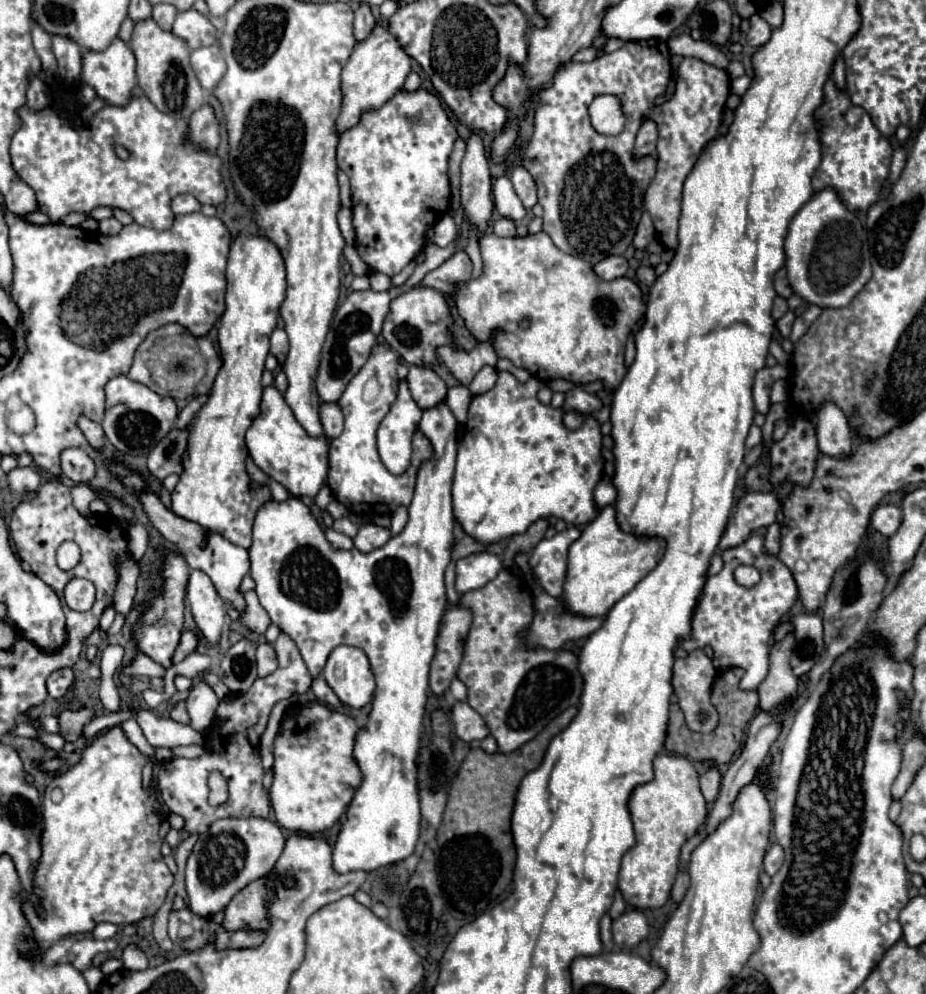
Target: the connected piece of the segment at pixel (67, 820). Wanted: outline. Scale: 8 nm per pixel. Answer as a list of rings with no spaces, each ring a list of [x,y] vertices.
[[[112,727],[96,735],[96,739],[84,749],[80,763],[54,777],[46,787],[42,803],[44,831],[40,833],[44,855],[40,855],[40,871],[36,871],[36,891],[44,895],[44,915],[28,903],[28,895],[22,895],[22,911],[40,953],[68,935],[94,931],[102,921],[116,925],[136,923],[153,916],[164,903],[174,877],[160,855],[160,801],[152,791],[142,787],[142,767],[146,761],[148,757],[140,755],[124,731],[120,727]]]

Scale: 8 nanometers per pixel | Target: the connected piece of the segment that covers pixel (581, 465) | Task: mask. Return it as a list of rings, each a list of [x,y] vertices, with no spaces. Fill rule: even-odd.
[[[498,371],[494,389],[474,395],[470,401],[466,433],[458,445],[452,497],[456,521],[462,523],[464,531],[480,543],[504,541],[516,533],[524,533],[540,517],[556,515],[568,525],[584,527],[586,523],[592,523],[596,515],[600,515],[600,507],[594,501],[594,489],[602,477],[604,459],[600,423],[594,413],[600,411],[602,401],[582,389],[572,389],[566,393],[564,407],[554,409],[550,405],[542,405],[536,397],[536,391],[536,379],[520,383],[512,373]],[[566,409],[578,409],[586,413],[586,423],[576,431],[566,429],[562,423],[562,413]]]

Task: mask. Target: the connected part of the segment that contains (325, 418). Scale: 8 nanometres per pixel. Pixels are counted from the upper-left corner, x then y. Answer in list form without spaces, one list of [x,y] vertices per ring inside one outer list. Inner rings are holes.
[[[322,403],[320,405],[320,419],[322,419],[322,427],[324,427],[326,437],[334,439],[336,435],[340,435],[342,427],[344,427],[344,415],[342,415],[338,403]]]

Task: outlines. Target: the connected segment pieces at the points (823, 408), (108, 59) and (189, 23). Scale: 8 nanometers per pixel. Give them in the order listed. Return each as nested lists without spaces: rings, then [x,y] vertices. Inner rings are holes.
[[[824,401],[816,413],[816,439],[826,455],[846,457],[852,451],[848,417],[832,401]]]
[[[116,37],[104,51],[82,53],[82,81],[96,89],[96,93],[110,105],[128,103],[136,85],[136,57],[128,43]]]
[[[196,9],[180,11],[176,15],[172,33],[182,37],[188,43],[190,49],[216,43],[216,29],[214,29],[214,25],[210,23],[210,19],[206,15],[202,15]]]

